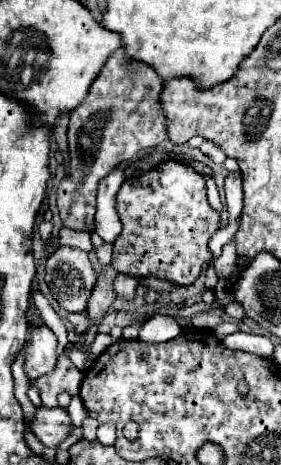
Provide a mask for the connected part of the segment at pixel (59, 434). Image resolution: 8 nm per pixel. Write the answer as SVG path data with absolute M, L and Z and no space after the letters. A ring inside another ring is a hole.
M37 407L35 415L29 423L35 437L45 445L57 449L57 445L69 437L69 431L73 429L69 413L61 407L55 407L53 411L49 407Z

